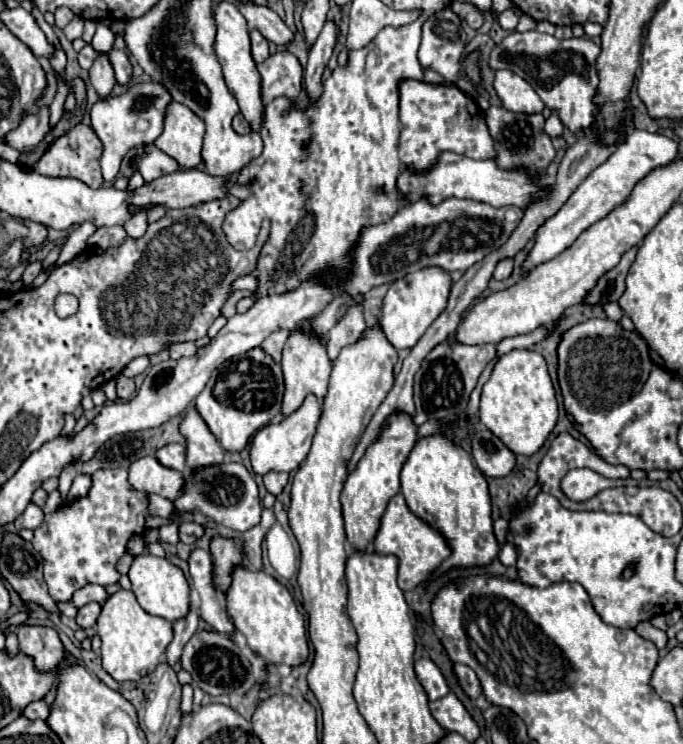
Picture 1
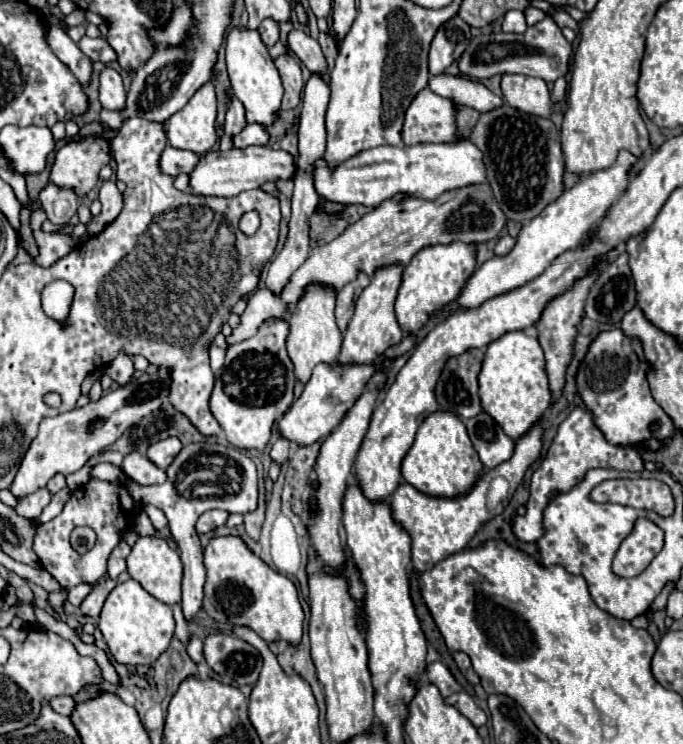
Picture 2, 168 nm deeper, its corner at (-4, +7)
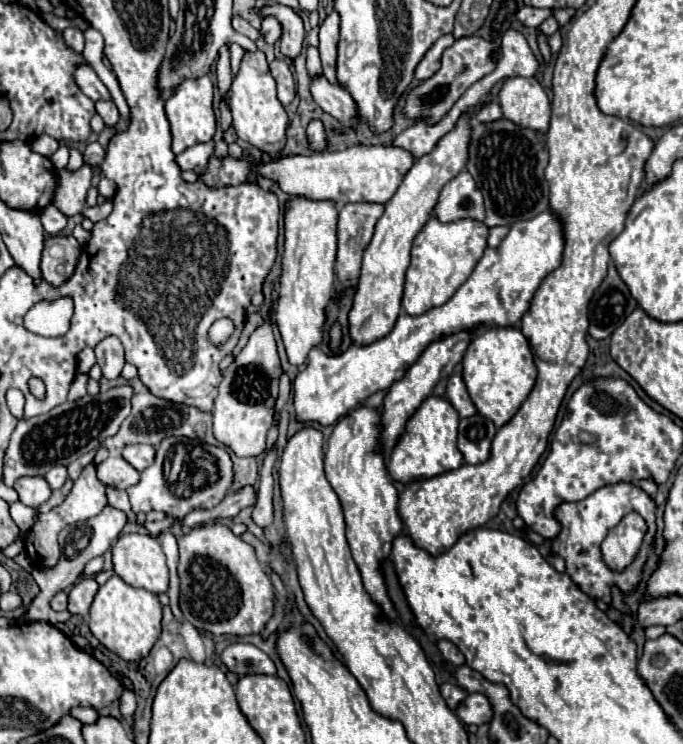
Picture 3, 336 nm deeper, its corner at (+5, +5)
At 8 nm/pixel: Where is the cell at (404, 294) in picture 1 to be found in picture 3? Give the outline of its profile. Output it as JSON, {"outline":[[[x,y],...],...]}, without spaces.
{"outline":[[[428,219],[422,231],[416,235],[412,245],[412,263],[406,271],[406,285],[402,307],[410,315],[420,315],[430,307],[438,307],[454,295],[454,291],[466,281],[466,275],[474,269],[476,261],[486,249],[488,227],[484,223],[474,223],[474,219],[458,219],[458,223],[442,223],[438,219]]]}

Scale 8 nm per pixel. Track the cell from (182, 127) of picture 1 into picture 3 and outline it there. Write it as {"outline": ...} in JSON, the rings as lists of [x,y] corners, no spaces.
{"outline":[[[202,75],[198,79],[184,79],[178,87],[174,87],[174,95],[166,101],[166,117],[170,121],[172,151],[176,155],[196,143],[204,143],[212,139],[216,131],[212,97],[214,97],[214,85],[208,75]]]}

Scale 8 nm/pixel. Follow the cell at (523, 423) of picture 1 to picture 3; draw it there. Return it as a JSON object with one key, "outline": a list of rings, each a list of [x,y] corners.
{"outline":[[[488,329],[474,335],[462,357],[462,379],[482,417],[490,419],[496,427],[508,423],[536,383],[534,355],[520,329]]]}

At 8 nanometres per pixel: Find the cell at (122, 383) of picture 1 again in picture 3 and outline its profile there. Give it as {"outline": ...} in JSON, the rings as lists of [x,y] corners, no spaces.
{"outline":[[[110,335],[106,339],[102,339],[96,347],[96,357],[98,357],[98,365],[102,367],[102,375],[106,379],[116,379],[120,377],[120,371],[124,367],[124,347],[120,343],[118,337]]]}

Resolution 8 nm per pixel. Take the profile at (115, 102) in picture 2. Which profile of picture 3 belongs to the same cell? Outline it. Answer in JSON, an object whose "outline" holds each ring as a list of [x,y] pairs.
{"outline":[[[98,101],[96,103],[96,111],[104,119],[106,127],[116,127],[120,115],[118,115],[118,109],[116,109],[116,105],[112,101]]]}

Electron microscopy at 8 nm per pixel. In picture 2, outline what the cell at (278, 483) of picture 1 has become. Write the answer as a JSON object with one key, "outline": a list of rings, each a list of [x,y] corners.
{"outline":[[[277,439],[275,443],[273,443],[273,447],[271,447],[271,461],[275,461],[279,467],[289,459],[289,441],[287,439]]]}

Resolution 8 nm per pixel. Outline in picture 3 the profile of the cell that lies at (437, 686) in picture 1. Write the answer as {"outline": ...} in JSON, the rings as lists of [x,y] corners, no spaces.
{"outline":[[[444,683],[442,687],[440,687],[440,693],[442,693],[442,697],[446,699],[446,705],[452,709],[452,711],[456,711],[456,707],[466,699],[466,695],[468,695],[468,691],[466,689],[462,689],[462,687],[458,687],[458,685],[450,685],[450,683]]]}

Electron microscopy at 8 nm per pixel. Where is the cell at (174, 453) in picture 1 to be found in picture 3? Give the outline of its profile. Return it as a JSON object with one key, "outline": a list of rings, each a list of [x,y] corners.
{"outline":[[[130,445],[122,449],[122,457],[136,469],[142,471],[154,461],[156,449],[152,445]]]}

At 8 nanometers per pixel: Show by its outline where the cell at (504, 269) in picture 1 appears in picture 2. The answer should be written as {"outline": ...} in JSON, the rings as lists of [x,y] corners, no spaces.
{"outline":[[[511,235],[501,237],[501,239],[497,241],[497,245],[495,245],[495,255],[499,255],[499,257],[507,255],[507,253],[513,249],[513,245],[515,245],[515,239],[513,239]]]}

